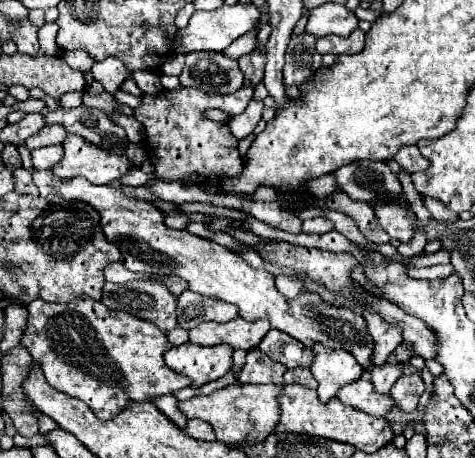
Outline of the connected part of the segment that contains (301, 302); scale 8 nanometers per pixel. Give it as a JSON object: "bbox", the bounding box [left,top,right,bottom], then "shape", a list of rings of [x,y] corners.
{"bbox":[33,170,371,370],"shape":[[[33,170],[33,182],[39,188],[41,196],[57,192],[67,200],[81,200],[93,206],[101,216],[101,228],[105,236],[111,242],[125,242],[119,244],[119,250],[123,254],[121,262],[129,270],[159,276],[179,276],[187,280],[189,290],[235,304],[239,308],[239,316],[245,320],[269,320],[271,328],[289,334],[309,348],[313,346],[313,342],[321,342],[327,348],[341,348],[351,352],[365,370],[371,368],[371,336],[367,332],[365,320],[353,308],[337,308],[323,302],[317,294],[311,292],[299,294],[295,300],[287,302],[277,292],[273,274],[269,274],[267,270],[249,268],[239,254],[231,252],[225,246],[203,240],[187,230],[167,228],[161,210],[157,210],[151,202],[125,196],[121,188],[95,186],[83,178],[63,180],[57,178],[51,170]]]}

